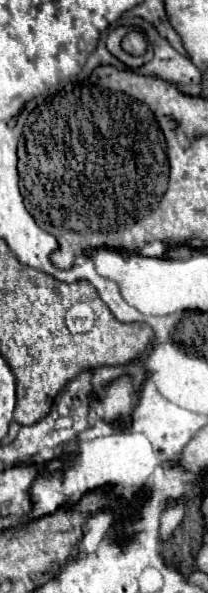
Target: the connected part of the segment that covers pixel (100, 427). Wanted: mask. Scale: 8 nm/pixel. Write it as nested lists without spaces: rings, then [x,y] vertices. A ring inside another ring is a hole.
[[[99,417],[99,419],[97,419],[97,423],[95,423],[91,429],[81,431],[81,433],[79,433],[79,437],[81,437],[81,439],[95,439],[95,437],[111,435],[111,433],[113,433],[113,427],[111,427],[111,425],[107,425],[107,423]]]

